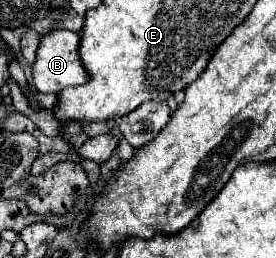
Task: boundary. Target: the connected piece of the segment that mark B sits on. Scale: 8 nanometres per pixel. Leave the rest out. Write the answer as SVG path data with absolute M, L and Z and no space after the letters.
M53 29L41 37L33 65L33 85L41 93L59 93L65 87L85 83L87 75L77 55L79 33Z

